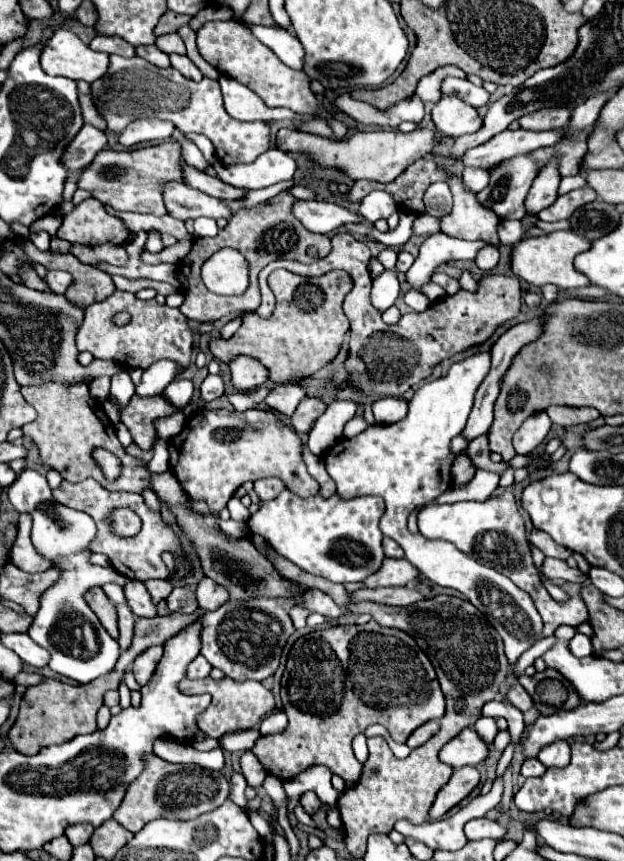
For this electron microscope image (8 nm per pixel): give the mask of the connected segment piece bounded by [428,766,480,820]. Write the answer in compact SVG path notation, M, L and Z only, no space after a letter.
M474 766L456 768L452 778L438 790L428 816L432 820L442 818L450 808L454 808L460 800L464 800L478 786L478 782L480 782L480 774Z

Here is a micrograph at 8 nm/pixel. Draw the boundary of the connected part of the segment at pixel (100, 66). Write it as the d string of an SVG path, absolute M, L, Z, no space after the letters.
M56 30L48 42L42 44L42 70L50 76L64 76L72 80L94 82L108 68L108 54L94 52L70 30Z

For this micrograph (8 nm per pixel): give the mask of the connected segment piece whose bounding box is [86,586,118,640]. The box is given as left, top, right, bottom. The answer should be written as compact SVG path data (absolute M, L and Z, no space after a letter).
M100 586L92 588L92 592L86 592L86 602L90 604L90 608L94 610L94 614L98 616L98 620L102 622L102 626L106 628L106 632L118 640L118 614L116 614L116 606L112 604L112 600L104 594L104 590Z

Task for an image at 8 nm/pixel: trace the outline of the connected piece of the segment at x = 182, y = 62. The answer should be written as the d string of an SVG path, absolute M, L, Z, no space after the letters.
M170 54L170 62L172 62L172 68L176 68L184 78L190 78L190 80L202 80L202 72L196 68L196 64L188 58L188 56L180 56L180 54Z

